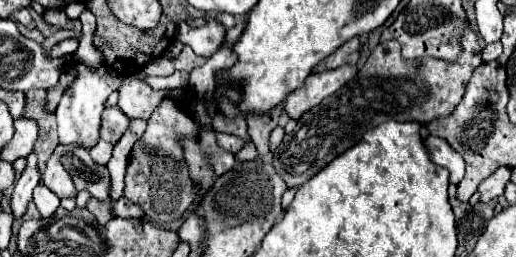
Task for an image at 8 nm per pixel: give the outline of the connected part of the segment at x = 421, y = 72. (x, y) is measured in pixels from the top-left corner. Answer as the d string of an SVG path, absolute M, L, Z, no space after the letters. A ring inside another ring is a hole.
M467 27L461 45L465 49L463 57L455 65L451 65L441 59L407 61L401 57L401 47L395 39L379 43L367 63L359 69L359 75L351 79L351 83L347 83L333 97L325 99L321 105L303 113L297 119L297 127L301 129L285 133L281 145L273 151L275 173L285 179L287 187L301 187L337 155L355 145L367 129L373 129L379 123L391 119L415 119L421 125L427 125L433 119L449 117L463 99L465 85L471 79L473 69L483 63L481 47L471 27Z

